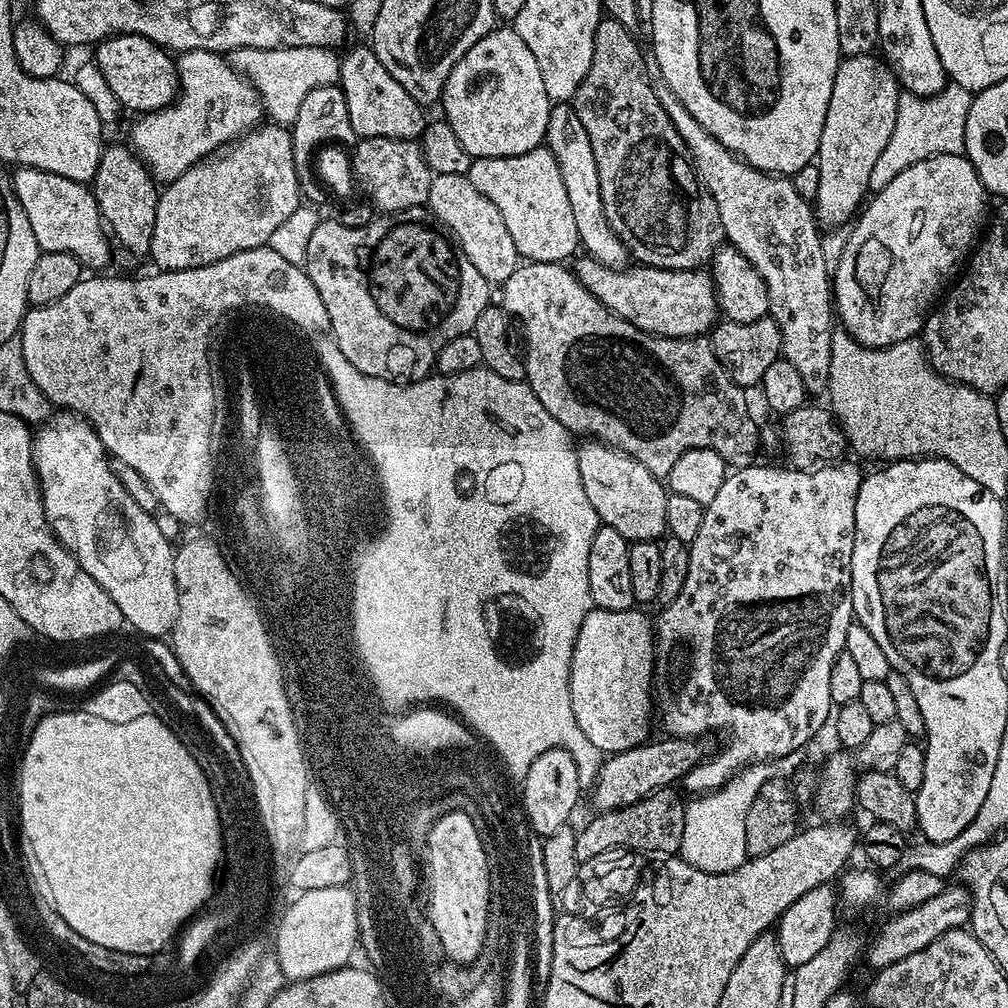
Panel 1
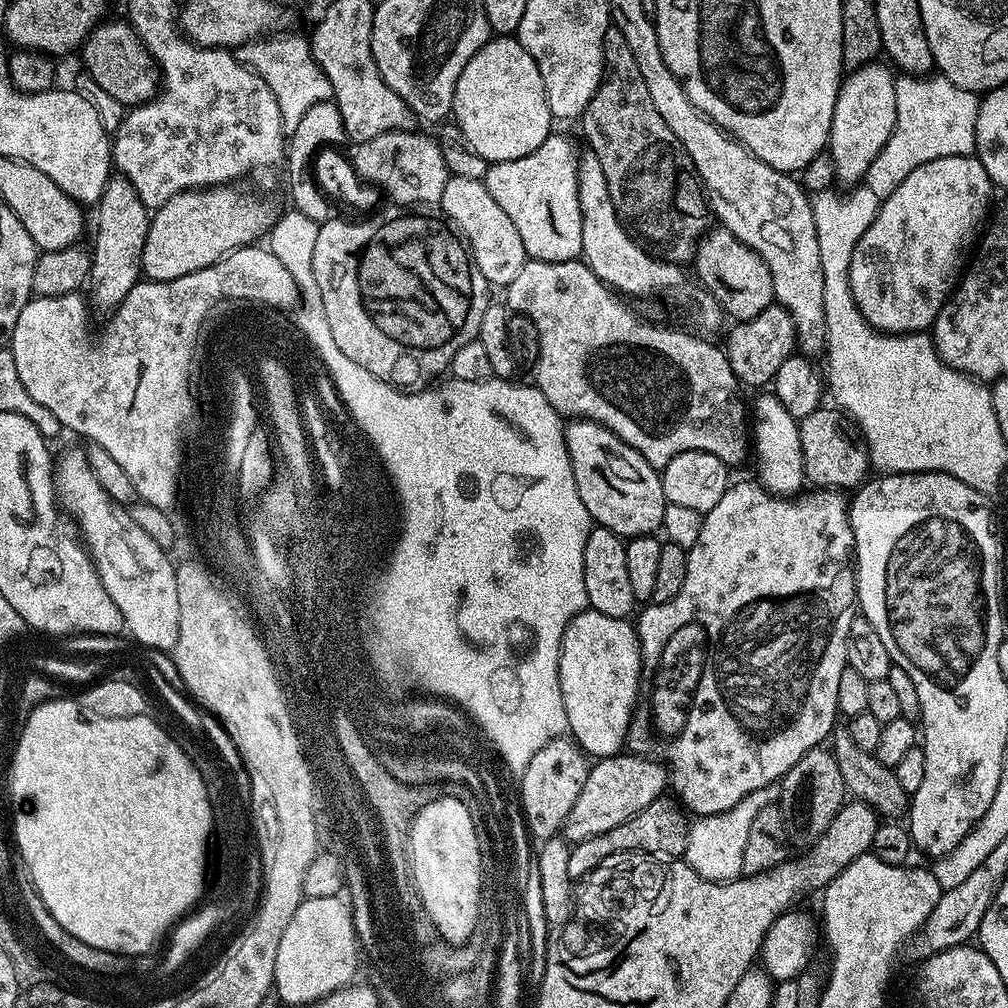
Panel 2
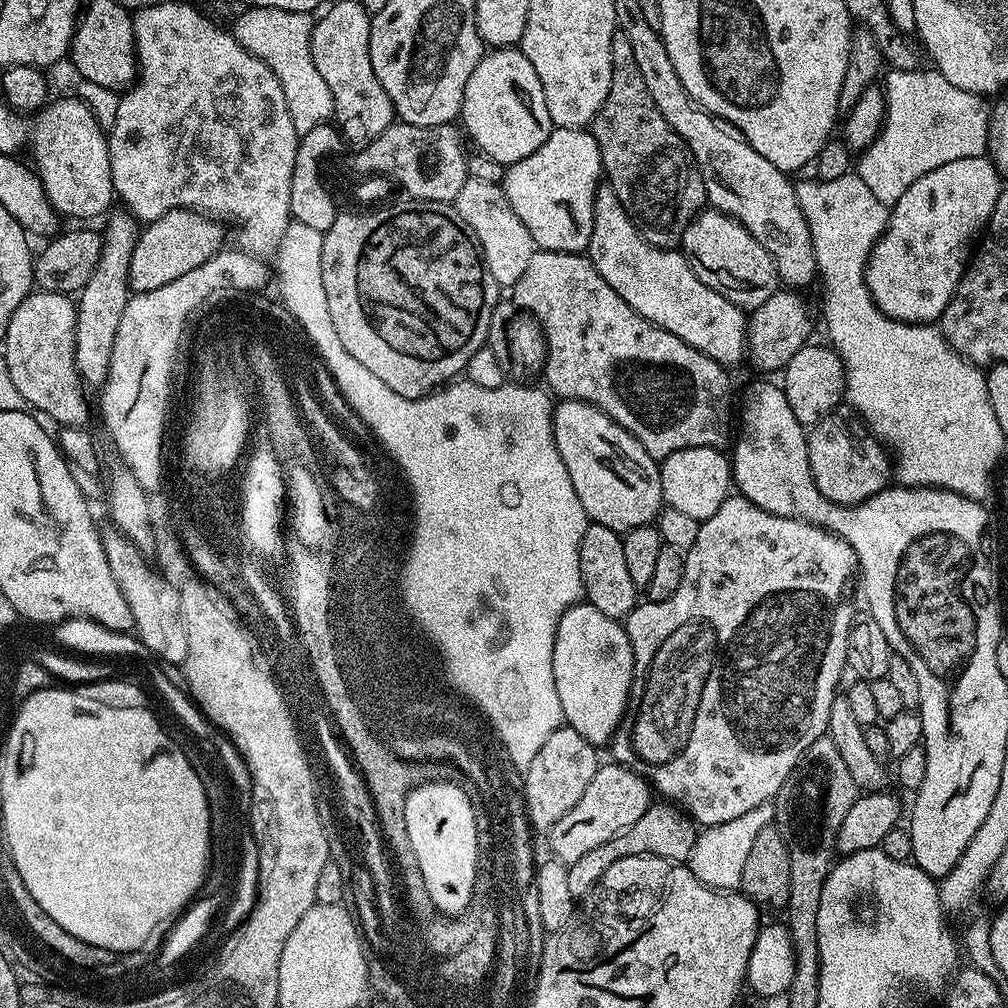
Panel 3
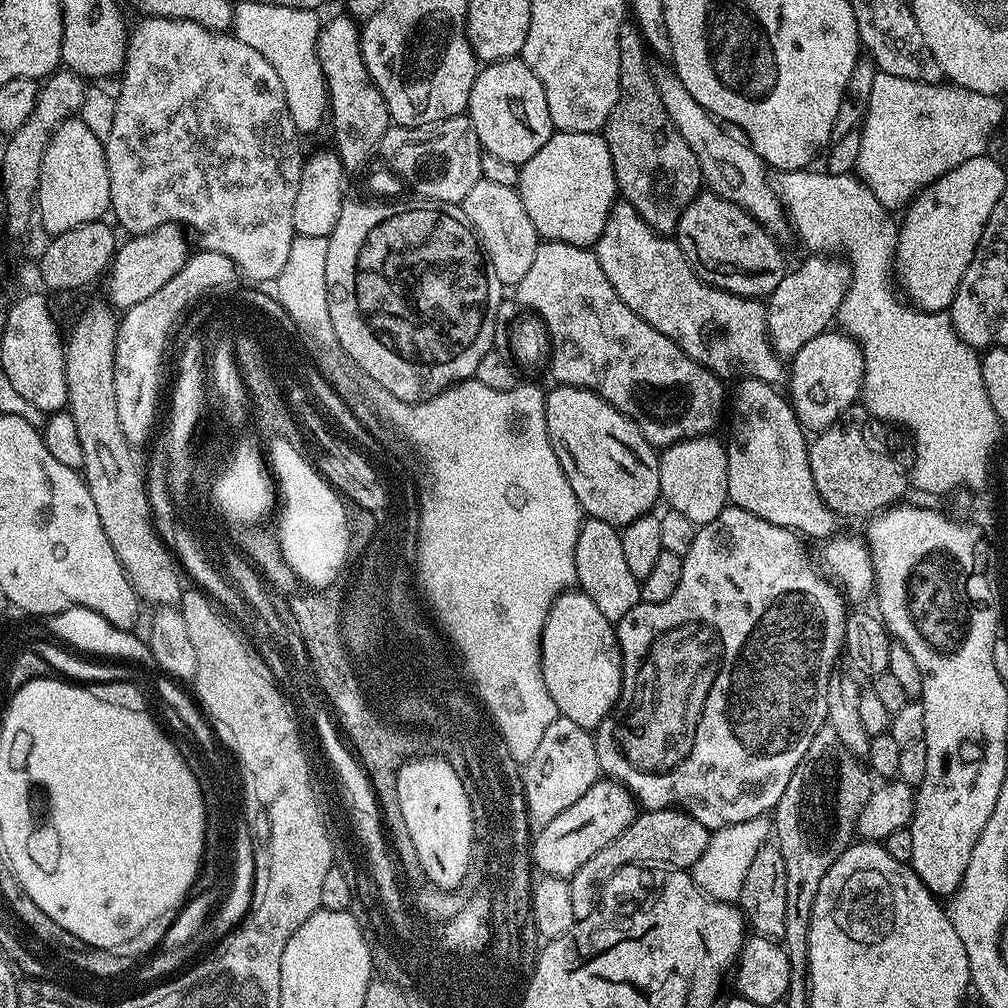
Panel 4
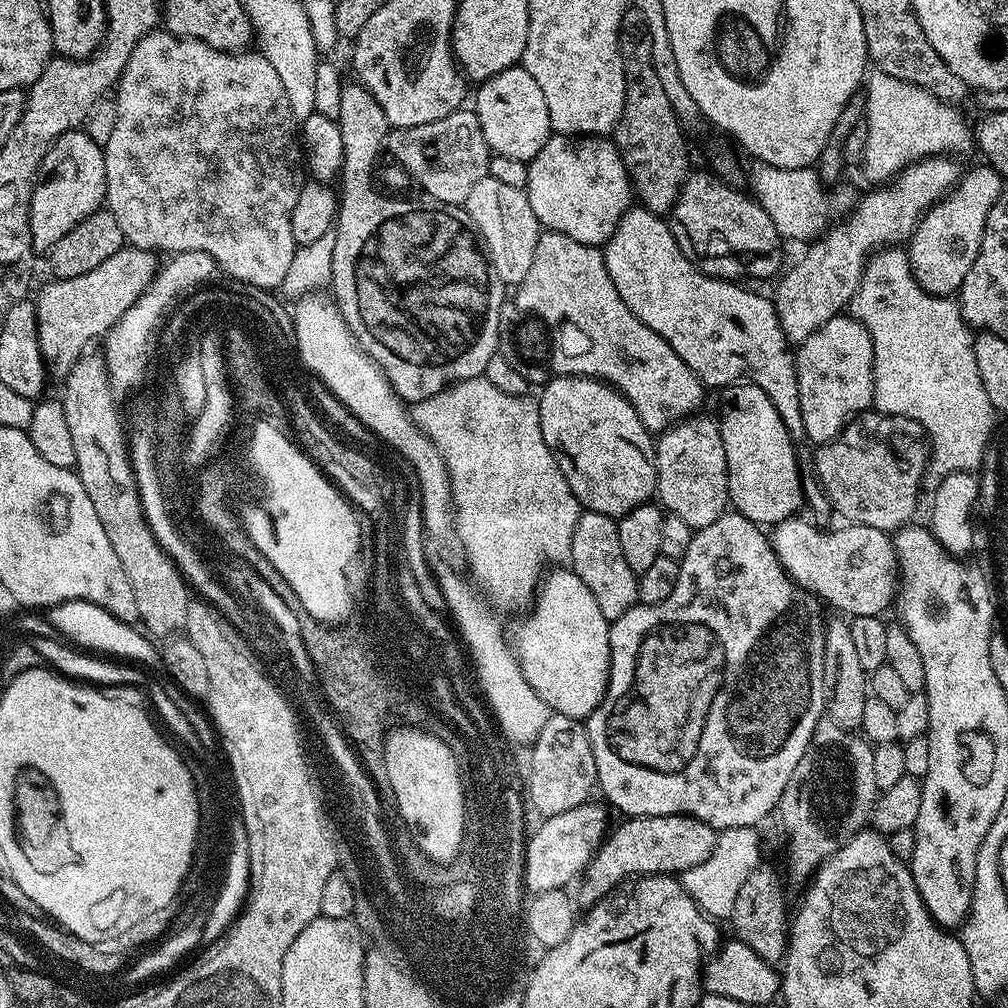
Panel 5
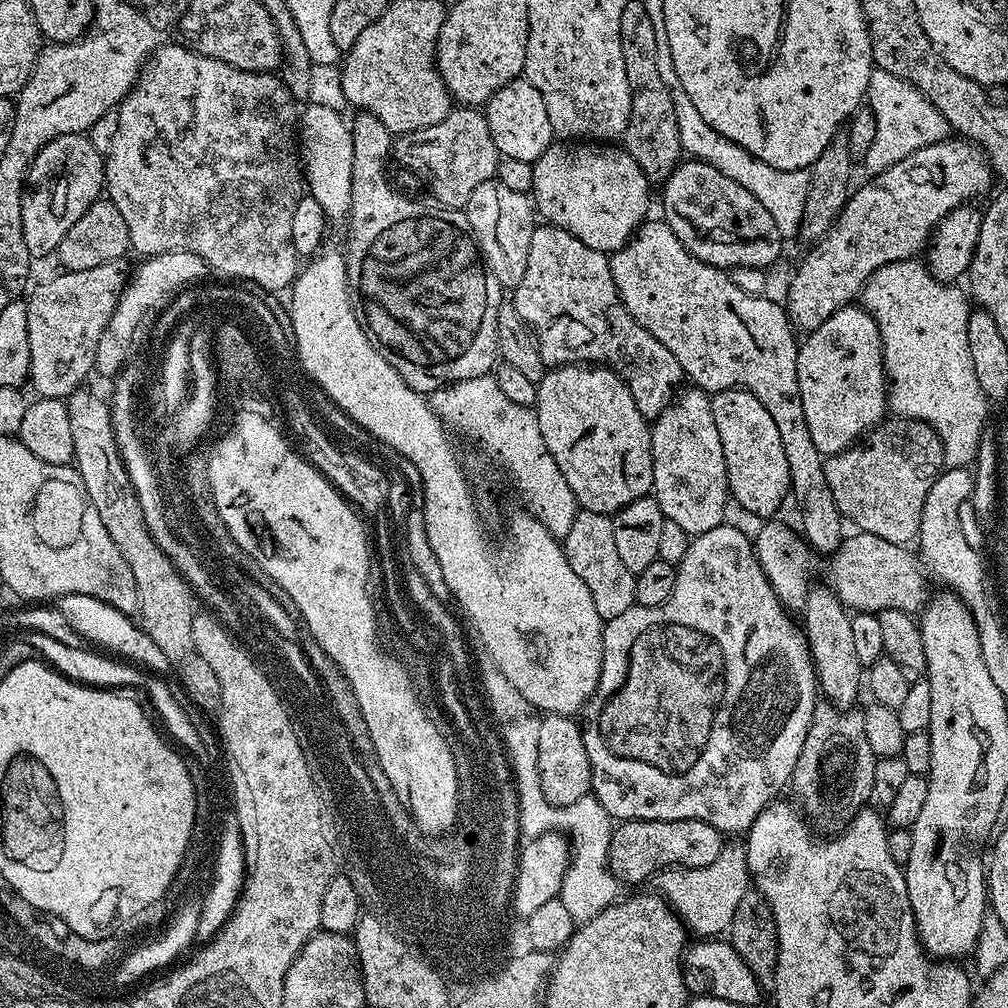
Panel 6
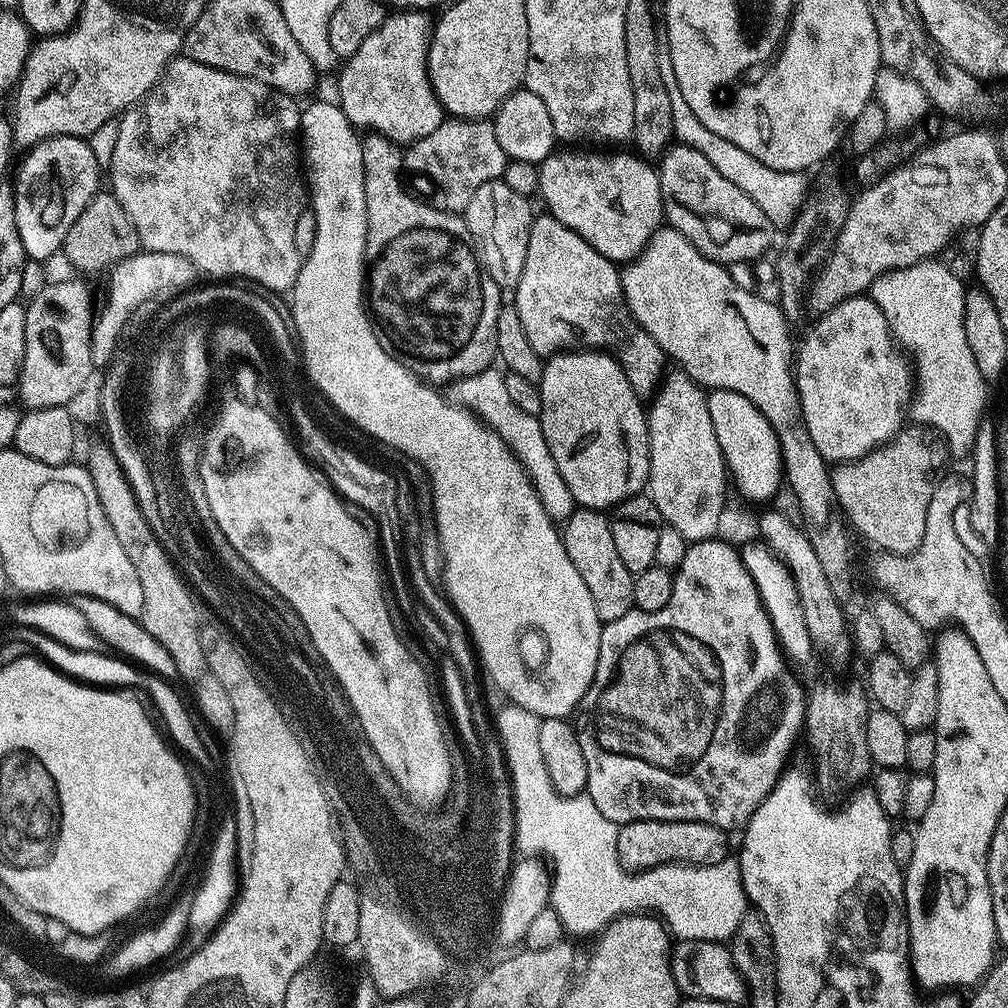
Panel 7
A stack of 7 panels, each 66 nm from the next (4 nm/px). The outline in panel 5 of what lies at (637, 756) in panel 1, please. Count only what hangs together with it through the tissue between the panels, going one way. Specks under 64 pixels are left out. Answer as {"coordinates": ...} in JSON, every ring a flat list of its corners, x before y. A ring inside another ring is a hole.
{"coordinates":[[589,802,574,810,566,810,566,814,541,819,536,833,533,831,527,837,524,886,529,893,567,889,587,868,610,828,609,809,603,803,596,803]]}

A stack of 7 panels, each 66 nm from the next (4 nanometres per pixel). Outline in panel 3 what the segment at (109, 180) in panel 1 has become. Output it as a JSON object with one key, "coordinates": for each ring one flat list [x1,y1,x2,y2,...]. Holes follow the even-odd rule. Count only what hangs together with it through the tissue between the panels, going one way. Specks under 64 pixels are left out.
{"coordinates":[[127,210,113,211,107,217,108,225,102,228,102,258,78,294,76,305,76,372,89,389,96,390,104,383,110,370,110,354,114,350,114,338,118,334,118,322,122,322,122,310,126,310,130,289,128,271,130,258,134,254,136,239,142,231,135,216],[116,212,116,213,115,213],[113,215,113,216,112,216],[112,216,112,217,111,217],[92,387,92,388,91,388]]}

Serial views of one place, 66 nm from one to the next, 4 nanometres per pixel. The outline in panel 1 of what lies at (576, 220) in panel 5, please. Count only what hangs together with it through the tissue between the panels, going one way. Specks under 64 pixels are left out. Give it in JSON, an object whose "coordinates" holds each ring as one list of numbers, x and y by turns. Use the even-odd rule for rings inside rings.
{"coordinates":[[546,146,517,156,481,156,473,159,472,165,468,167,467,178,474,190,490,198,498,214,502,214,502,222,506,222,506,230,510,230,510,238,514,238,517,257,537,264,555,264,567,261,567,256,577,251,580,239,578,226,574,226,574,210,570,210,570,198,558,170,558,162]]}

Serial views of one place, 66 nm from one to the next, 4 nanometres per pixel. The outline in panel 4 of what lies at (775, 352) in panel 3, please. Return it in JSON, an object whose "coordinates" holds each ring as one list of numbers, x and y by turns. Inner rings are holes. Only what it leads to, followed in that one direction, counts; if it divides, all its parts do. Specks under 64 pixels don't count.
{"coordinates":[[812,254,796,269,785,271,782,282,774,286,772,293,766,298,766,326,768,341,776,355,791,358,818,334,829,331,833,327,836,315,846,290,852,281,852,270,843,259,832,254]]}

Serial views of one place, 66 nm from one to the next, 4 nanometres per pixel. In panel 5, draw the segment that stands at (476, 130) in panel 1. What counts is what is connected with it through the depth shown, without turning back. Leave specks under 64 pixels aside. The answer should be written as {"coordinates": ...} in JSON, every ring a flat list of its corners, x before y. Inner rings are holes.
{"coordinates":[[517,66,502,70,502,74,494,74,477,88,480,89,476,92,474,111,478,122,482,122,482,134,486,134,489,149,498,156,525,162,533,160,538,150,546,146,549,136,553,135,546,98,542,98,538,82,530,78,523,66]]}

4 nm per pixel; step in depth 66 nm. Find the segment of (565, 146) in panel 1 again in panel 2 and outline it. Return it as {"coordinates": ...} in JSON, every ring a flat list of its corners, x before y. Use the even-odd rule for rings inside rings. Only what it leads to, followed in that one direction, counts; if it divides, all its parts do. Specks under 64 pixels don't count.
{"coordinates":[[591,150,583,153,578,175,578,202,582,206,582,259,590,270,594,270,596,277,620,294,665,296,668,300,690,299,692,288,684,277,685,269,653,256,614,210,610,186,606,186,606,174,602,174,602,166]]}

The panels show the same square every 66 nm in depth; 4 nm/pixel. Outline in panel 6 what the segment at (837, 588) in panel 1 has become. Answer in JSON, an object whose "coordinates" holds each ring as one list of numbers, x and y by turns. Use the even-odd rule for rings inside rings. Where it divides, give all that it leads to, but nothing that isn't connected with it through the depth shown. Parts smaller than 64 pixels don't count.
{"coordinates":[[725,522,714,526,714,530,706,530,702,534,692,537,690,546,686,550,686,558,676,565,676,581,674,582,674,594,666,598,662,606,653,608,641,608,639,606,626,610,626,614,618,614,618,618,607,621,604,624,602,634,602,670,598,678,596,692,584,704,582,709,582,731,586,742,586,758,590,758,590,774,592,775,591,795,606,809,613,821,623,822,626,820,701,820,710,826,714,826,721,834,728,832,740,832,751,828,753,822,758,818,758,814,769,804,773,803,781,795,780,792,789,787,792,779,792,771,798,762,798,754,802,754,802,742,806,742,806,730,810,730,810,718,814,714,814,706,818,702,818,685,816,683,816,665,812,662,812,651,808,648,808,638,805,629,799,623,791,620,789,609,781,604,778,594,770,586,762,566,756,560,753,541,740,528,735,528,731,522]]}

